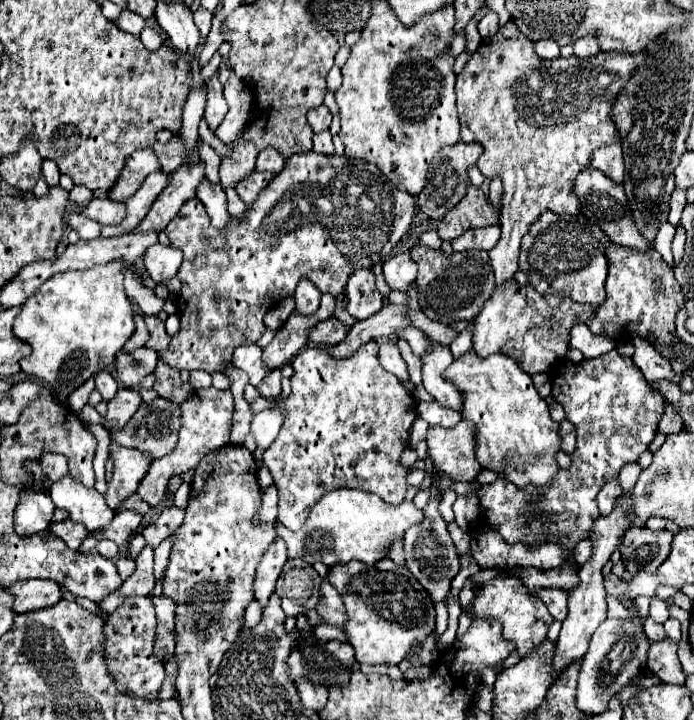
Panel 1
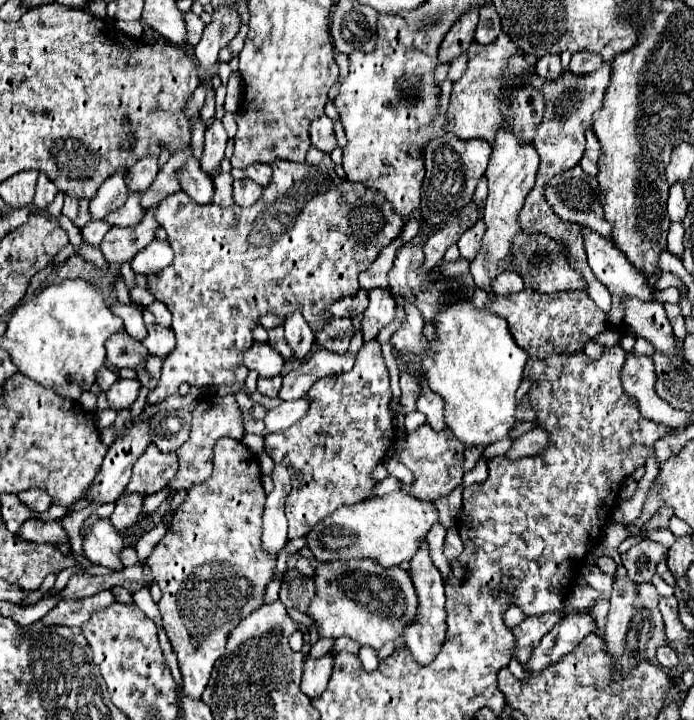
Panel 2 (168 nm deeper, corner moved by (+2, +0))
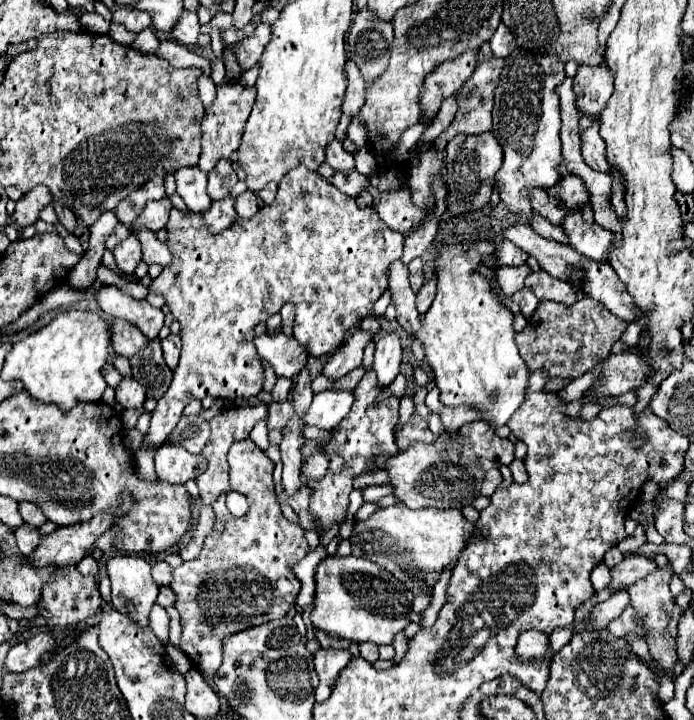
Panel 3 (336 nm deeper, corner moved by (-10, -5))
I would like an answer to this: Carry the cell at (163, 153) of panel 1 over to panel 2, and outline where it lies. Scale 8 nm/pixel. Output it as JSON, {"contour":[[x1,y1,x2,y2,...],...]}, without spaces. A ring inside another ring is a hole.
{"contour":[[144,157,128,171,128,187,132,191,144,191,158,173,158,157]]}

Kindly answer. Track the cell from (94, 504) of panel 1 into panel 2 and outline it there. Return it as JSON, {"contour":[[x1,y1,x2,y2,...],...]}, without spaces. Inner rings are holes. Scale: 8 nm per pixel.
{"contour":[[108,517,98,519,90,527,82,525,82,547,84,547,84,555,94,565,106,565,118,571,124,567,118,559,118,553,124,547,124,541,120,533,116,533]]}

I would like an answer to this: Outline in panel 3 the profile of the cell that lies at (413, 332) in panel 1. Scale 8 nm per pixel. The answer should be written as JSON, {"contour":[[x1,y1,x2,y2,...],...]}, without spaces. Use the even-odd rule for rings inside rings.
{"contour":[[404,396,400,402,398,424,405,424,414,413,415,408,412,402,412,396]]}

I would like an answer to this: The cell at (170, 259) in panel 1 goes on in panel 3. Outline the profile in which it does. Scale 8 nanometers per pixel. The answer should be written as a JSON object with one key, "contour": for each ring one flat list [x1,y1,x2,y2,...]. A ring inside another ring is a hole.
{"contour":[[132,228,132,234,140,240,140,246,142,246,142,260,146,264,170,264,172,260,172,254,168,250,168,246,164,242,160,242,156,238,154,232,148,232,146,228]]}

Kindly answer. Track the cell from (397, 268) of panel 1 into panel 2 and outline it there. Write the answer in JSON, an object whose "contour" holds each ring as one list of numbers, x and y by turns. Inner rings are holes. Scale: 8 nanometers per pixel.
{"contour":[[374,287,370,289,370,305,364,311,362,335,364,341,376,339,378,331,388,325,396,315,396,295,390,287]]}

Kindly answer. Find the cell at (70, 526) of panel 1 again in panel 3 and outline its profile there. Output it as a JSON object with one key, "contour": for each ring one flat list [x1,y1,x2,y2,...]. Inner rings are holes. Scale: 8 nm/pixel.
{"contour":[[22,524,20,528,14,528,14,536,16,536,16,544,18,544,18,552,22,552,22,556,28,556,40,540,40,534,36,528]]}

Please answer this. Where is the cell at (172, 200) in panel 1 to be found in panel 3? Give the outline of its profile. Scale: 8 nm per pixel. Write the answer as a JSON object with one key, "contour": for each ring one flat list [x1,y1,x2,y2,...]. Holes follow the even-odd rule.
{"contour":[[130,234,124,242,120,242,114,250,114,260,120,272,124,274,132,274,136,264,140,262,140,244,136,240,134,234]]}

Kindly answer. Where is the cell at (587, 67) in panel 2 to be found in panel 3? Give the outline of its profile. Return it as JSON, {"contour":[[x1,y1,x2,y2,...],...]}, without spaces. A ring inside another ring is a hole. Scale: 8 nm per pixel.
{"contour":[[578,66,572,80,572,90,576,94,576,110,580,116,598,114,608,98,612,96,612,72,606,66]]}

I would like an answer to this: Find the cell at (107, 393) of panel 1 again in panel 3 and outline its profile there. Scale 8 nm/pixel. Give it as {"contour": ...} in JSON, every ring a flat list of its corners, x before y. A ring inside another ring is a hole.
{"contour":[[106,364,106,366,102,368,102,376,104,376,104,380,108,382,108,386,112,386,112,388,116,388,116,386,120,384,120,380,122,380,120,372,118,372,112,364]]}

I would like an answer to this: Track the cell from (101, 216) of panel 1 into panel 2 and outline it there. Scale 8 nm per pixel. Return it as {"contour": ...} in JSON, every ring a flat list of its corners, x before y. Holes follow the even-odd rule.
{"contour":[[132,193,132,195,128,197,128,201,126,201,118,211,114,211,112,215,106,217,106,221,108,221,110,225,130,227,130,225,140,223,142,217,144,217,144,209,140,207,140,197,138,197,138,193]]}

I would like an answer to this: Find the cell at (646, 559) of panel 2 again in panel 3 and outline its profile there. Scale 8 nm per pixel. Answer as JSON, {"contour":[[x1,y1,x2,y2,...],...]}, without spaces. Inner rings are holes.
{"contour":[[630,554,618,566,612,568,612,582,608,584,608,588,612,590,612,594,618,592,620,588,630,588,636,580,646,578,656,568,658,566,652,558,642,556,642,554]]}

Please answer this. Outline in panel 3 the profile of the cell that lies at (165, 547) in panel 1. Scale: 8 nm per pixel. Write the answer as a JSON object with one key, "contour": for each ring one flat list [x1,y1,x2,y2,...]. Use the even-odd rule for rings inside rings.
{"contour":[[168,608,168,614,170,614,170,642,180,650,180,616,176,612,176,608]]}

